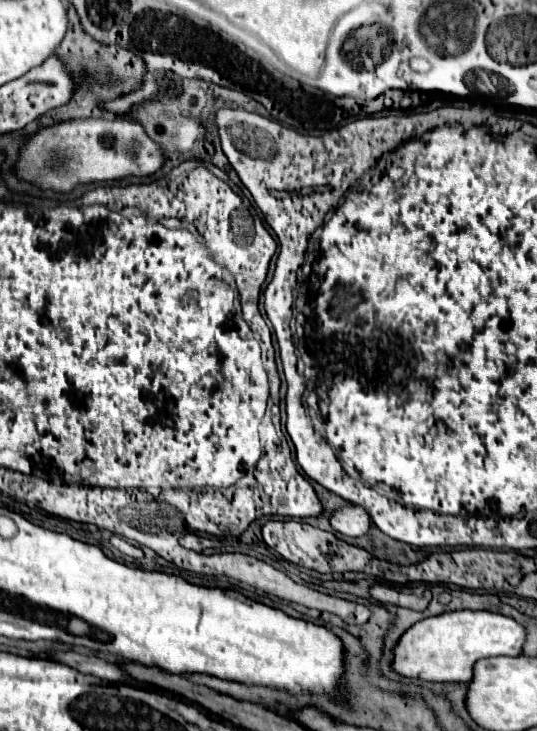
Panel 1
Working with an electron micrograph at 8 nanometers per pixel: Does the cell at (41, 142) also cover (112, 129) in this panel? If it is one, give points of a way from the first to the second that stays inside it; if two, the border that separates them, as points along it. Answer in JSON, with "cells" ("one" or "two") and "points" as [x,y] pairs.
{"cells":"one","points":[[74,143],[82,131]]}

